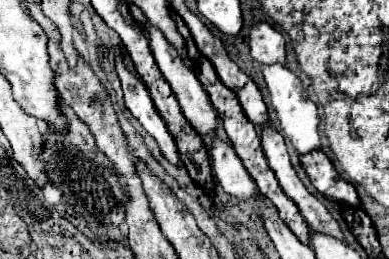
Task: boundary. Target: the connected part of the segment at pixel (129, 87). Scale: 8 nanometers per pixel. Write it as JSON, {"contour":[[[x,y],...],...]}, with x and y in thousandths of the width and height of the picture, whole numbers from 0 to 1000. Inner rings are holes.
{"contour":[[[301,197],[301,282],[306,282],[311,328],[316,328],[316,359],[321,359],[321,413],[368,483],[368,498],[409,552],[414,591],[424,598],[424,614],[445,637],[460,637],[460,591],[455,591],[450,537],[434,521],[434,498],[424,490],[424,467],[404,436],[378,336],[352,297],[352,282],[342,282],[332,266],[311,197]]]}

